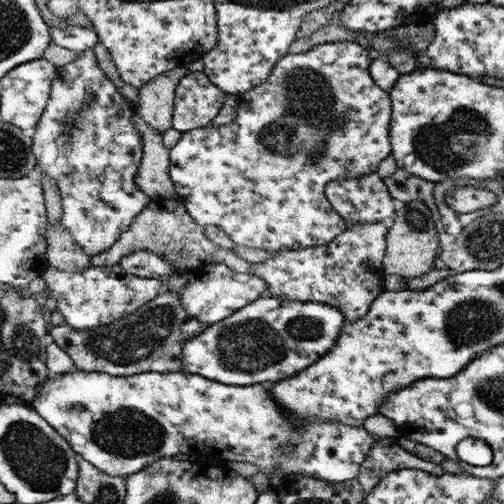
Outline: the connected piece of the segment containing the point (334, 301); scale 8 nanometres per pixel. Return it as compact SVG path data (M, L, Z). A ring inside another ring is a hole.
M383 223L352 224L334 241L322 246L304 248L302 250L279 250L272 252L270 259L264 263L251 264L250 274L262 278L267 283L264 296L276 297L287 301L321 302L339 307L346 315L347 321L356 321L368 314L375 298L385 291L387 278L382 260L387 254L388 228Z

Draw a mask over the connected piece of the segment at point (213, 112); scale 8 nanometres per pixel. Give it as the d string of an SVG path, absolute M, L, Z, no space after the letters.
M203 71L189 72L175 90L171 127L184 133L207 126L222 108L226 95Z

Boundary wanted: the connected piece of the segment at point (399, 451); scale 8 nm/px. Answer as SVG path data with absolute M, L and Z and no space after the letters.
M380 439L372 445L370 453L360 466L357 479L364 487L364 492L369 494L373 486L377 485L389 472L400 469L418 469L436 476L444 473L441 464L431 463L410 454L396 441Z

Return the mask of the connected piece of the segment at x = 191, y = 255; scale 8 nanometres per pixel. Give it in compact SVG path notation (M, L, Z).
M170 198L153 200L134 218L118 240L107 248L106 252L98 254L98 258L93 260L94 265L104 264L118 265L124 255L135 250L151 250L155 253L165 254L165 257L178 268L188 268L192 272L204 267L205 263L224 262L230 254L220 250L213 241L210 241L204 233L204 227L194 223L188 211L180 202Z

